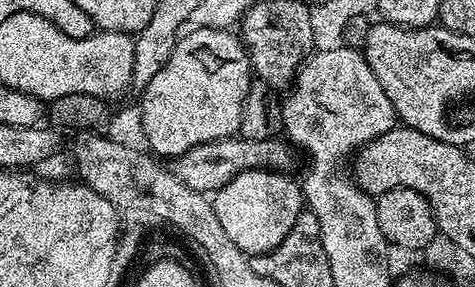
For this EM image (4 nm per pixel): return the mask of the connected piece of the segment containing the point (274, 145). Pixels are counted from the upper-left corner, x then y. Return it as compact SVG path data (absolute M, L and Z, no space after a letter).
M238 135L222 137L220 141L201 143L174 162L173 172L185 187L193 187L193 191L210 194L212 191L225 187L237 175L247 169L269 169L272 171L290 170L293 149L286 140L276 139L245 139Z

